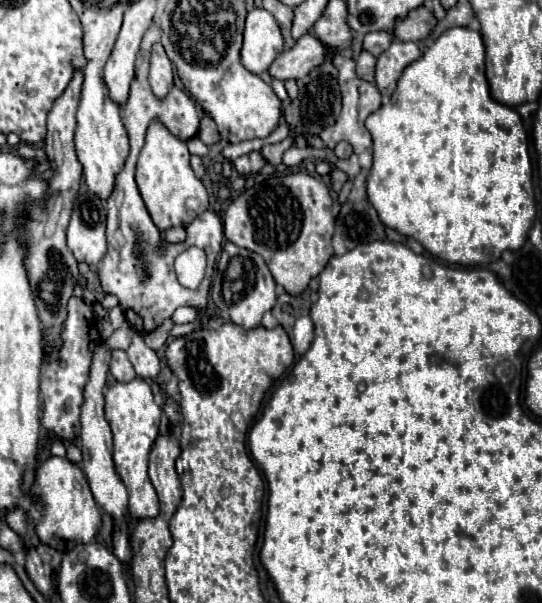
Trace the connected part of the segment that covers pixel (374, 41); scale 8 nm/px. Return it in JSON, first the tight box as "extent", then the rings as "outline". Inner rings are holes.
{"extent":[362,32,392,56],"outline":[[[370,32],[364,36],[362,42],[362,50],[372,52],[372,56],[380,56],[380,52],[384,52],[388,46],[392,44],[392,34],[388,32]]]}

